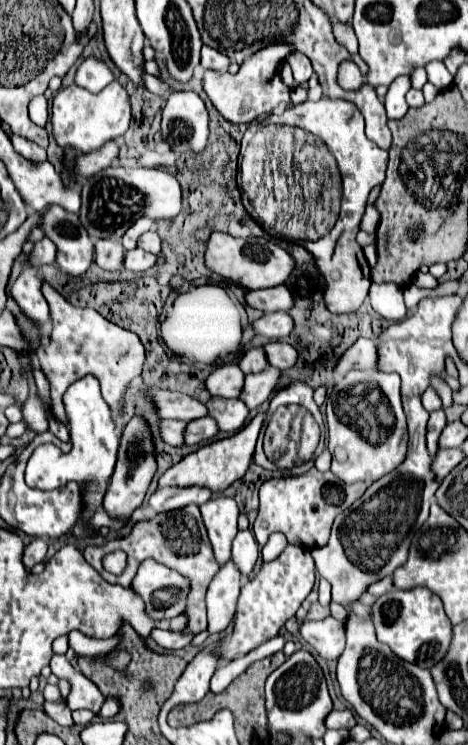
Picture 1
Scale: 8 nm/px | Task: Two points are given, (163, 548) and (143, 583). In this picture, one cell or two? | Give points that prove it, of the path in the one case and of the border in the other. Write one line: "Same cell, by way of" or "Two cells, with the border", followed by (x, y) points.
Two cells, with the border (130, 588), (139, 565), (143, 561), (153, 558), (156, 562), (175, 569), (175, 571), (190, 579), (191, 592), (189, 593), (184, 613)

